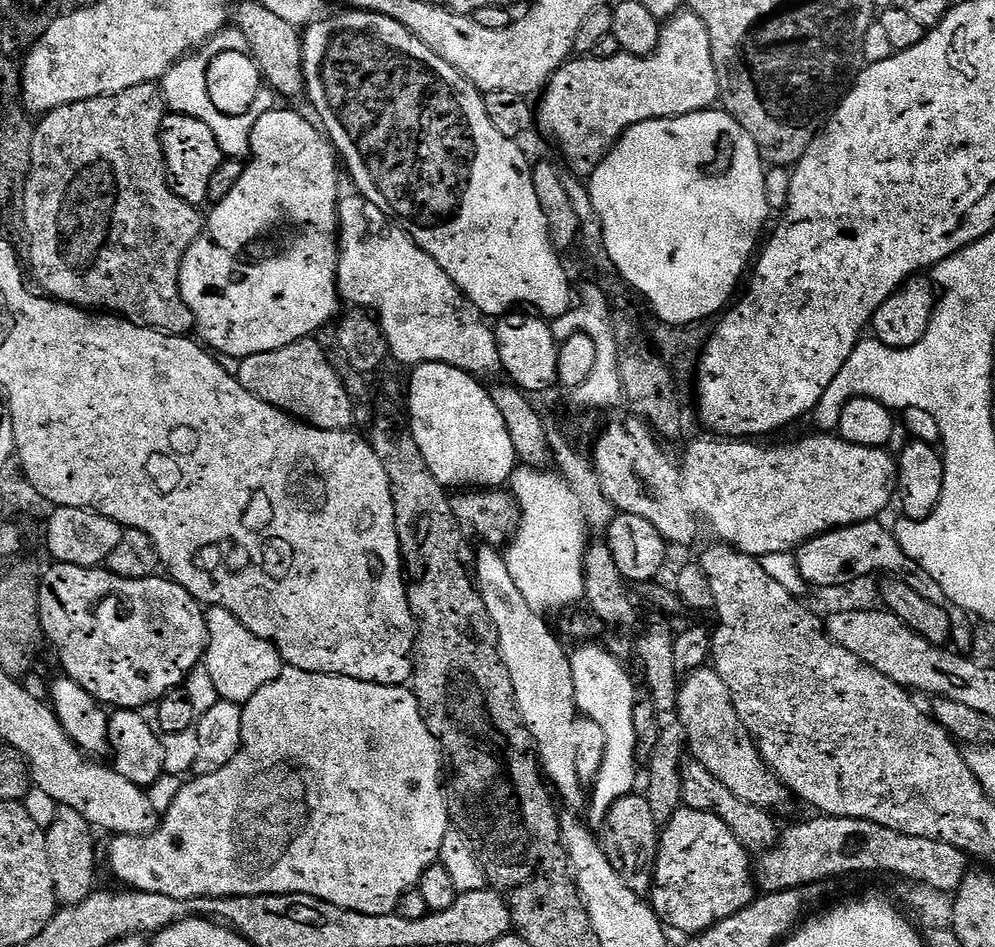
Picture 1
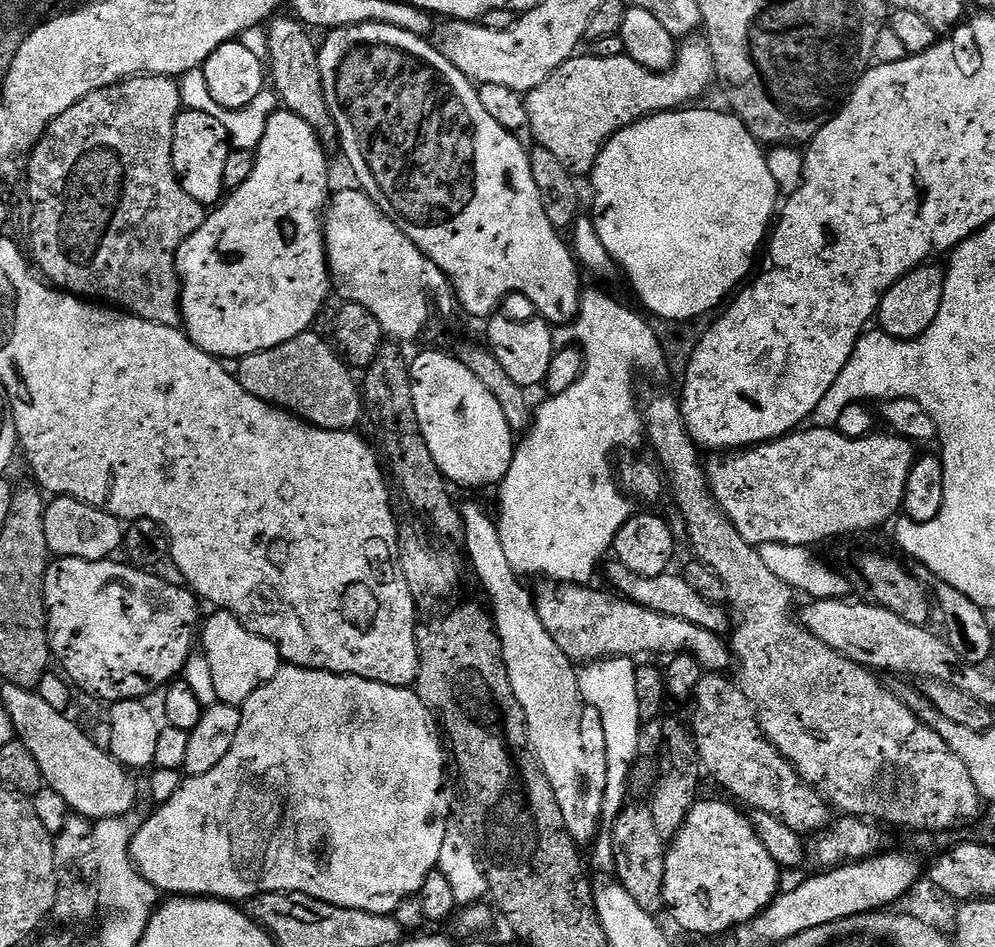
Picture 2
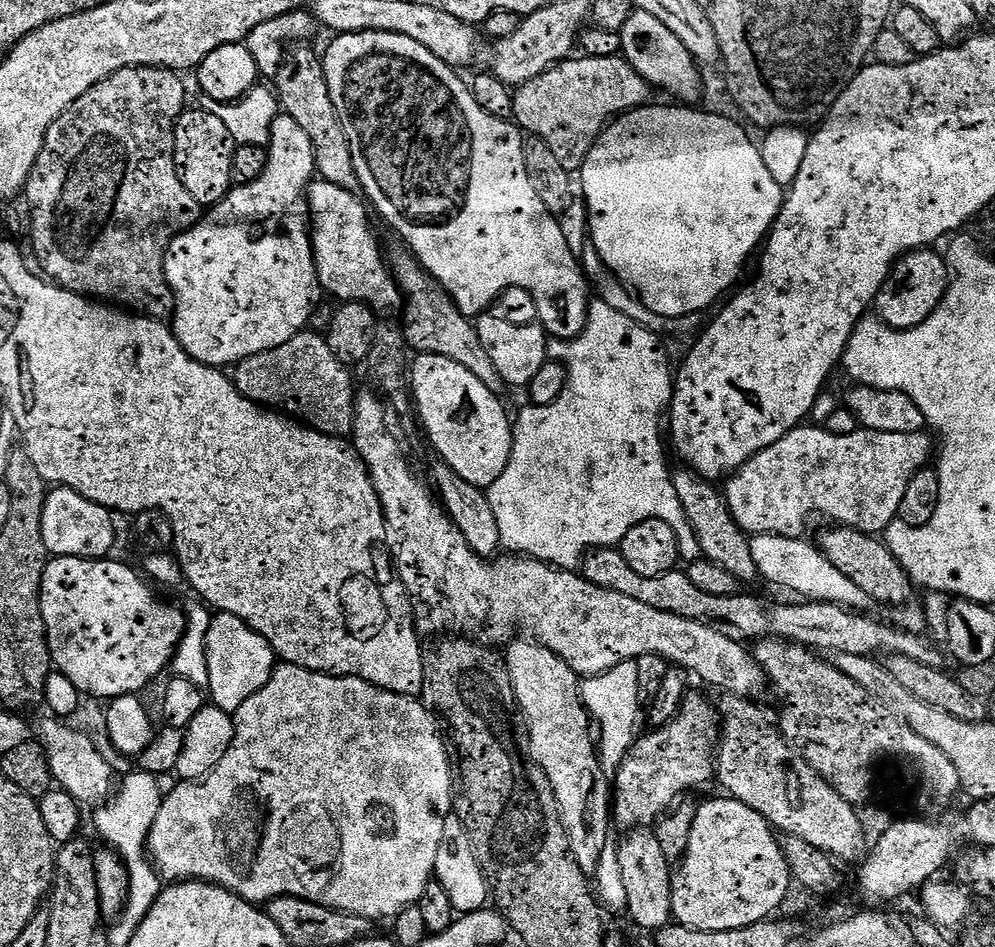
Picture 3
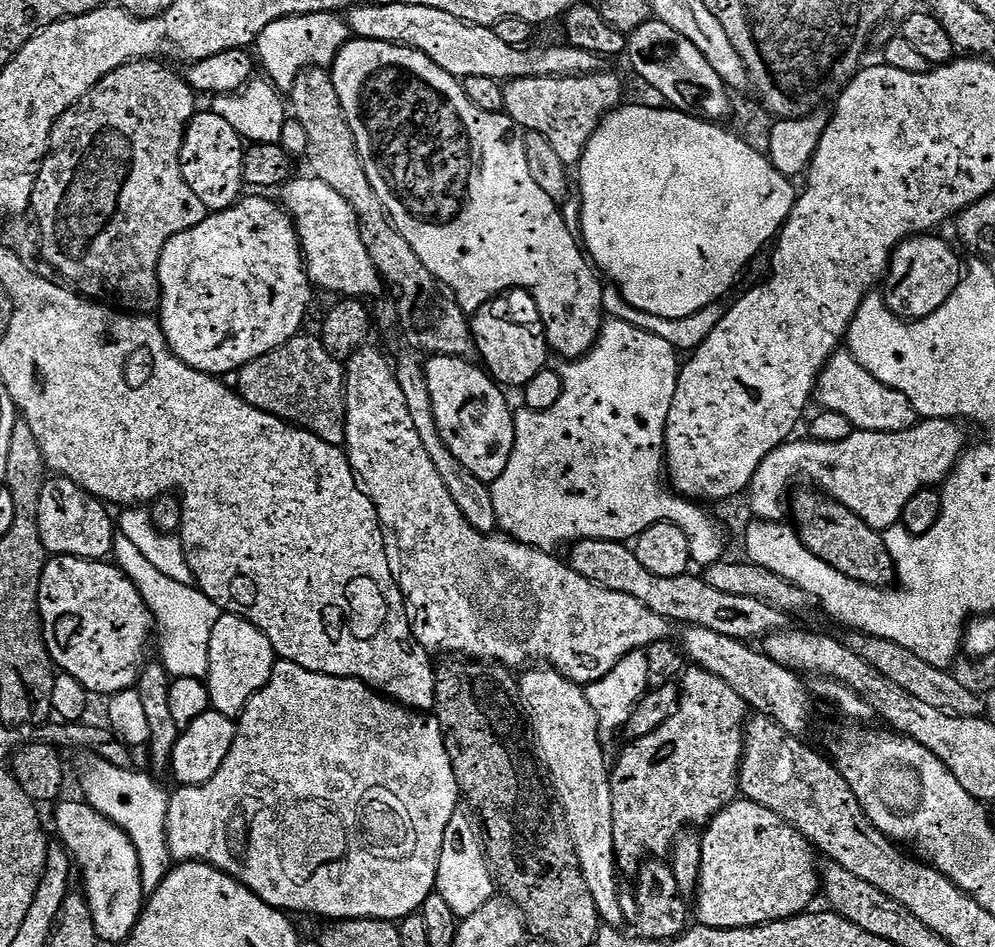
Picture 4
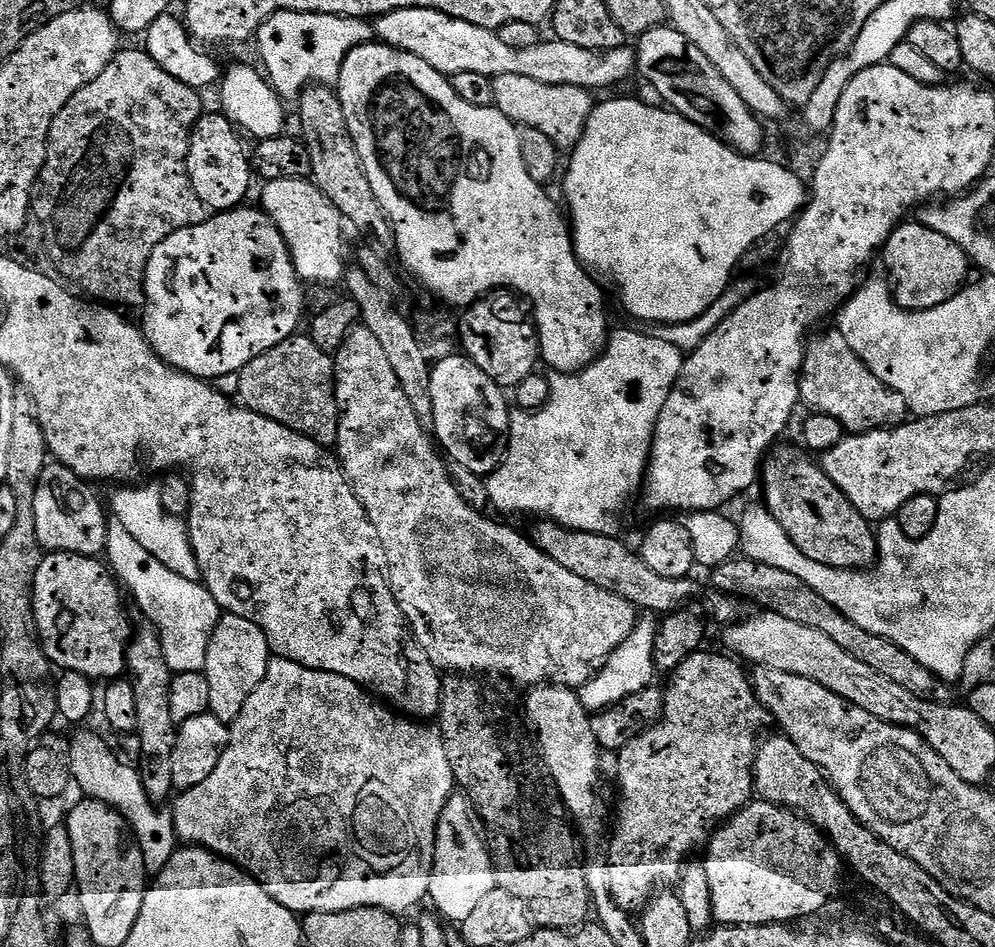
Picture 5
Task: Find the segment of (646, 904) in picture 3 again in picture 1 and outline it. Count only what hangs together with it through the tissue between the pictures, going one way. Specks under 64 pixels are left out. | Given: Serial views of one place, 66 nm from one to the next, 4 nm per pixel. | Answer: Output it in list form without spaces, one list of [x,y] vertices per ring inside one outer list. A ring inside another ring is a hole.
[[[633,794],[618,798],[618,802],[608,811],[608,819],[604,821],[602,831],[604,853],[608,855],[614,870],[618,870],[622,882],[626,882],[626,886],[630,886],[630,890],[635,892],[651,893],[662,826],[654,818],[654,810],[650,808],[647,795]]]

